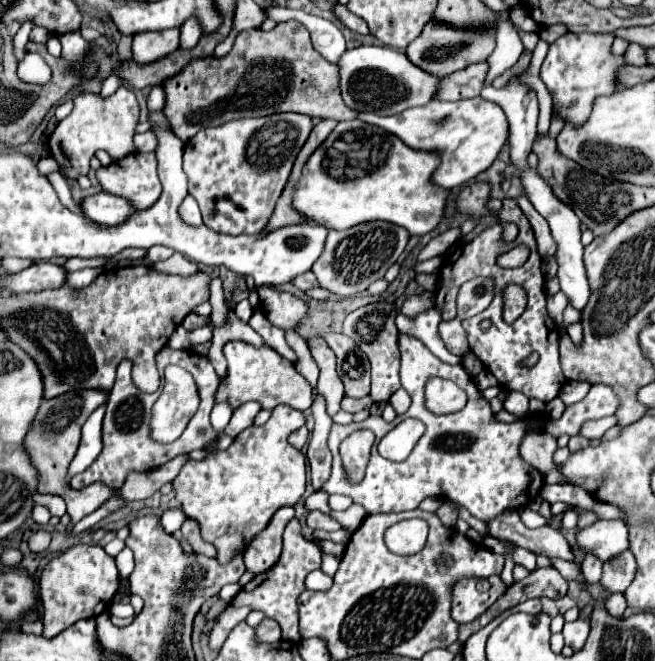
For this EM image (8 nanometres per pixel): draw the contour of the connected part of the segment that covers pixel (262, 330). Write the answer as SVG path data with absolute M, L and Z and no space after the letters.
M255 312L255 314L251 316L249 324L251 324L251 328L265 340L267 346L271 346L273 350L277 350L283 358L291 360L293 364L297 362L297 354L295 354L295 352L287 346L287 342L285 342L285 330L273 326L273 324L265 318L265 314Z

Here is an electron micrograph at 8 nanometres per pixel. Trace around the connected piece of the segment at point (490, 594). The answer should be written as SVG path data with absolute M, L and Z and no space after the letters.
M489 576L487 582L489 582L487 592L477 590L477 578L465 578L457 586L453 586L451 592L453 620L457 620L459 624L475 620L485 612L485 608L489 608L507 590L507 586L499 576Z

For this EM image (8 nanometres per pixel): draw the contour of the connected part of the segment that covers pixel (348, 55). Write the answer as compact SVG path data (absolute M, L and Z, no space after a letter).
M359 46L345 50L339 66L339 88L349 108L357 112L375 112L379 116L393 116L413 106L423 106L435 98L441 78L417 68L405 52L389 46Z

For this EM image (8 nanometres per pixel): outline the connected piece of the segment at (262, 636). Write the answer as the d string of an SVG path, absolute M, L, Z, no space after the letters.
M263 618L261 624L255 628L257 642L277 642L281 640L281 628L271 618Z

